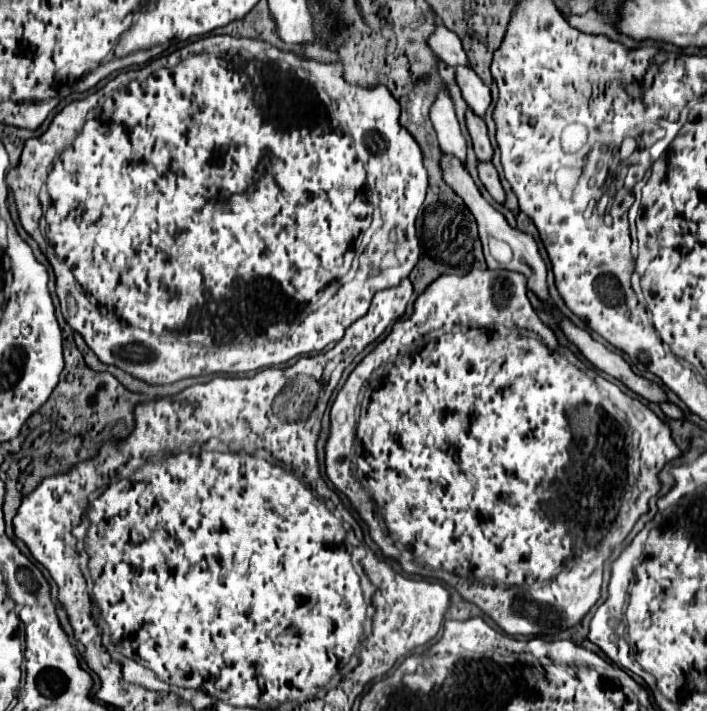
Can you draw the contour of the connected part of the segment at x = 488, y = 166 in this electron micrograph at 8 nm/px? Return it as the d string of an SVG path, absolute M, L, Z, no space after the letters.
M477 161L477 171L479 171L479 179L485 185L485 189L489 191L489 195L497 203L503 203L505 193L503 193L503 187L499 183L499 175L497 175L497 169L493 167L493 163L491 161Z

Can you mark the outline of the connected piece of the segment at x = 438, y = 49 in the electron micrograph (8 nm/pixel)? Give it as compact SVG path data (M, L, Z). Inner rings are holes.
M443 23L435 25L433 33L431 33L429 39L427 39L427 45L431 47L431 51L435 51L435 55L437 55L441 61L445 61L445 63L451 65L451 67L469 65L467 55L465 55L463 47L461 47L459 37L457 37L453 31L449 31Z

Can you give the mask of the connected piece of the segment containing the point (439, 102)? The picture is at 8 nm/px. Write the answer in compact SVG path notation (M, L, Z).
M443 89L437 93L435 103L431 105L431 123L437 131L441 151L457 155L461 161L465 161L467 141L461 135L459 123L455 117L455 109L453 109L453 101L451 101L449 93Z

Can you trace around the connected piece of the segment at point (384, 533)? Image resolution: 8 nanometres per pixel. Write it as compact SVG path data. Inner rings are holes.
M471 269L463 277L439 275L415 299L411 317L397 321L391 327L391 333L369 355L365 355L363 361L351 372L331 405L329 417L331 417L331 427L329 427L329 439L325 443L325 475L349 499L349 503L355 507L359 517L367 523L373 543L383 551L385 557L397 559L405 573L423 575L423 577L435 577L437 573L441 573L441 581L445 581L447 585L453 583L465 601L475 603L509 635L551 637L557 635L559 629L565 631L581 623L581 619L601 597L603 563L609 559L613 547L619 545L631 533L637 519L649 511L649 499L657 495L657 491L661 489L661 481L657 481L659 471L669 461L681 457L681 451L671 439L671 429L665 421L661 421L637 398L622 393L615 383L605 379L599 371L595 371L591 365L581 361L577 355L573 355L571 349L559 345L555 333L537 317L537 313L533 311L527 299L525 275L507 269L499 269L499 271ZM355 407L359 411L359 431L355 431L357 427ZM633 435L639 437L639 451L637 451L637 443L631 443ZM639 453L641 453L639 457L641 465L639 465L639 477L635 479L635 469L629 469L629 461L631 461L629 457Z

